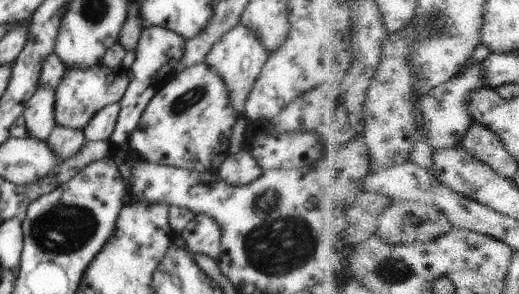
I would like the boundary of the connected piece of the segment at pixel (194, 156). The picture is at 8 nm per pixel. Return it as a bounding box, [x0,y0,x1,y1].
[129,62,240,174]

